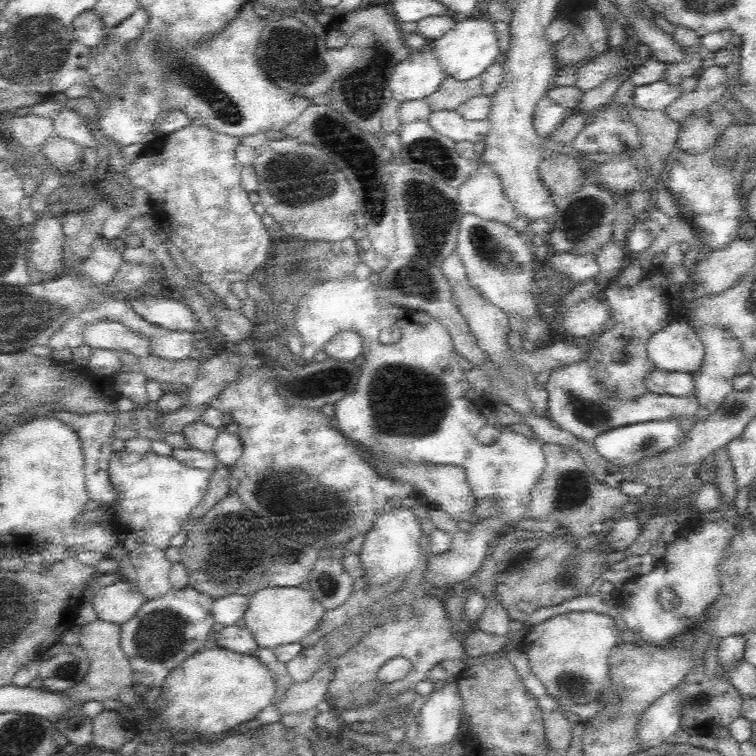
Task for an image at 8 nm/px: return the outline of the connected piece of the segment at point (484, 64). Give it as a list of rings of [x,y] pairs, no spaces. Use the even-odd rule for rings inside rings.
[[[460,20],[456,24],[456,28],[452,28],[450,32],[446,32],[444,36],[428,42],[426,46],[428,50],[434,52],[434,56],[438,58],[444,74],[448,78],[454,80],[474,80],[480,78],[480,74],[498,58],[500,50],[498,50],[498,38],[496,38],[496,28],[492,22],[486,20]]]

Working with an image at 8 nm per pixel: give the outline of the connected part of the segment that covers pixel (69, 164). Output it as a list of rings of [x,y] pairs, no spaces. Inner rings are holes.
[[[52,134],[46,140],[46,144],[42,148],[42,154],[46,156],[48,164],[54,166],[54,168],[76,170],[80,166],[80,162],[84,160],[84,146],[74,142],[74,140]]]

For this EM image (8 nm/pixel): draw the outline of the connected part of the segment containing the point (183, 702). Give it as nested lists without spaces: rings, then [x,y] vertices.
[[[204,648],[168,672],[162,682],[160,698],[150,704],[158,708],[158,712],[154,712],[156,720],[168,724],[176,732],[220,734],[254,720],[274,702],[274,694],[274,676],[262,660],[238,656],[238,652],[230,652],[228,648]]]

